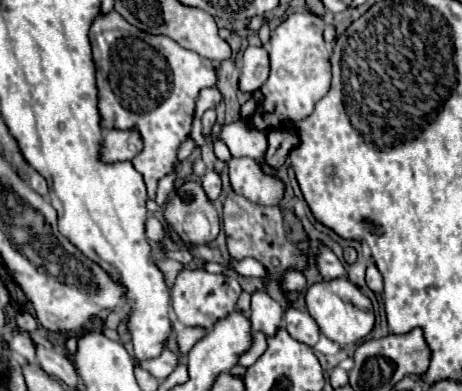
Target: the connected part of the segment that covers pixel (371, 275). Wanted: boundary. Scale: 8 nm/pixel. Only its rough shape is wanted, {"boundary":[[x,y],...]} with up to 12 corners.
{"boundary":[[372,260],[366,270],[366,284],[382,292],[382,276]]}

